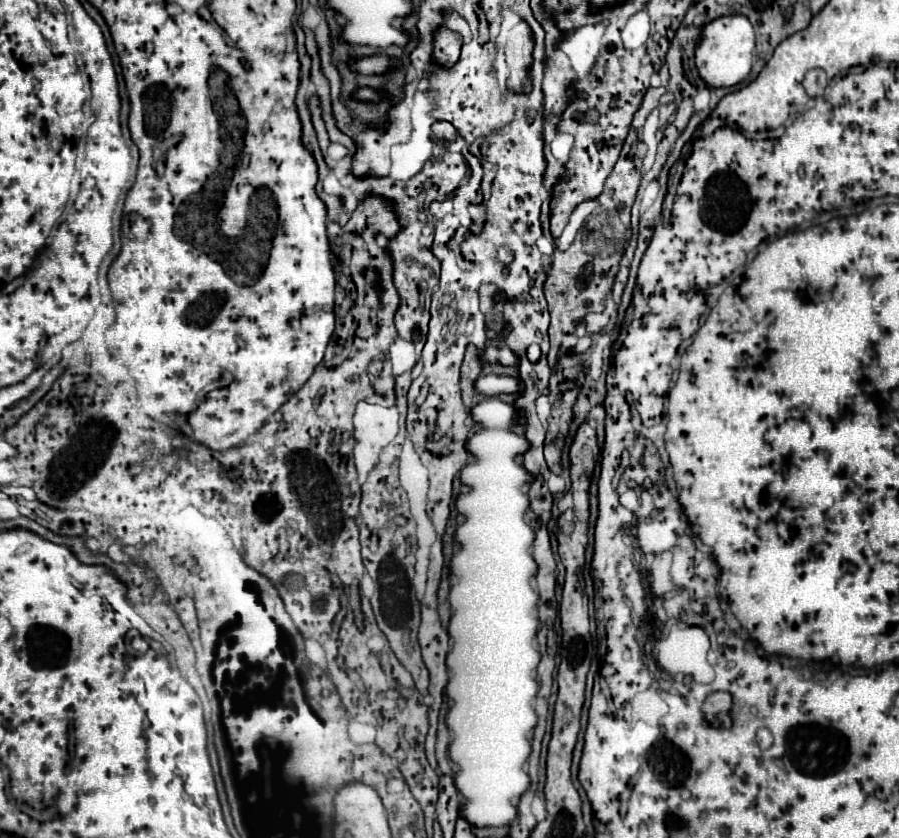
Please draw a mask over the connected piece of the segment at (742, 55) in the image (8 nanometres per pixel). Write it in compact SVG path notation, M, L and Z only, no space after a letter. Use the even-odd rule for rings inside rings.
M725 15L703 27L701 41L695 49L695 63L701 79L711 87L733 87L747 79L753 65L755 31L745 15Z

